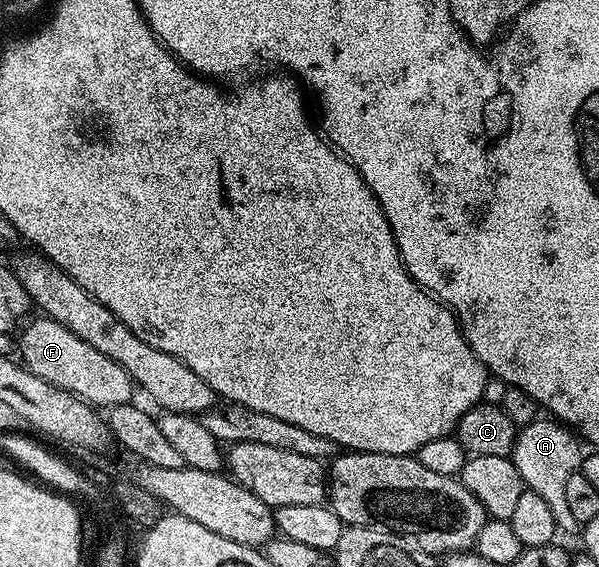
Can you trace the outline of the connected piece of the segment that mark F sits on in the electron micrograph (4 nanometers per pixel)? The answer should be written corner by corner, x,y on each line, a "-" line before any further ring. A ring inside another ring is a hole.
36,317
35,321
27,320
21,326
22,338
19,336
16,341
21,364
29,369
32,375
70,392
93,407
129,405
135,400
136,384
124,367
96,351
91,344
84,343
84,340
77,338
68,327
61,326
50,317

